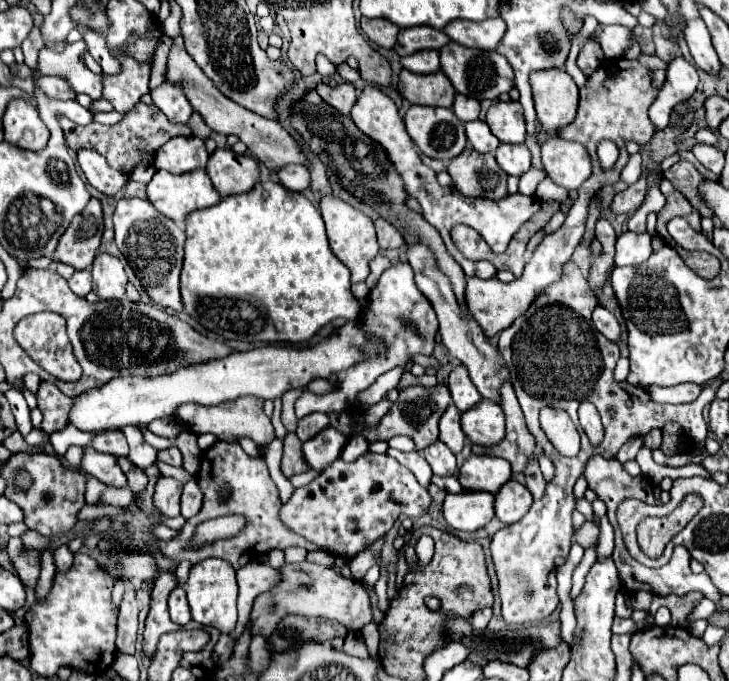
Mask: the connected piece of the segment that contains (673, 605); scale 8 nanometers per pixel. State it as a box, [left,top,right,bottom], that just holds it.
[649,592,704,626]

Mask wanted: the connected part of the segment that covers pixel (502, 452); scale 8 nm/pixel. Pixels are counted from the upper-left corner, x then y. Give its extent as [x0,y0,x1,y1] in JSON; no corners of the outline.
[471,380,535,472]

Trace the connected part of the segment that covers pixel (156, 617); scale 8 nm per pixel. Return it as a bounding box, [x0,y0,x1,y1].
[143,574,177,660]

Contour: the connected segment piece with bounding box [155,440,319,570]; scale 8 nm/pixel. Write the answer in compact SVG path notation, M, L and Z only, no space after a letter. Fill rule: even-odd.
M217 440L209 450L203 452L201 456L201 470L199 470L199 488L203 492L203 508L195 518L189 518L187 524L183 526L183 530L179 532L177 538L173 540L157 540L155 542L155 550L163 556L167 556L173 564L179 564L183 560L189 560L191 564L197 564L207 558L221 558L231 562L231 566L235 570L239 570L241 566L245 566L247 562L251 562L251 556L261 556L267 554L273 548L289 548L289 546L299 546L305 550L319 550L317 544L307 542L303 536L295 534L293 530L289 530L281 518L279 518L279 510L283 506L277 486L273 484L273 480L269 478L269 470L263 462L263 458L249 458L243 448L239 444L229 444L229 442L221 442ZM223 486L229 486L233 490L229 502L219 502L219 490ZM233 514L243 514L249 524L243 530L243 534L239 534L237 538L227 540L217 540L213 544L201 547L198 551L189 552L185 550L185 544L191 540L195 526L203 520L209 518L218 518Z

